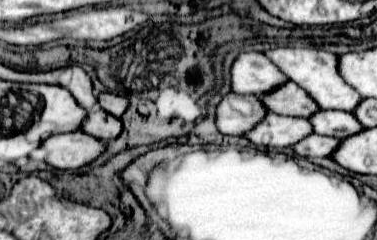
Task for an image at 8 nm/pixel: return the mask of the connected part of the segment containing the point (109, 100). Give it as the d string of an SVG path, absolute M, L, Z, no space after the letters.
M102 92L98 96L98 106L106 112L110 112L112 116L120 118L124 114L124 110L128 108L128 100L122 98L122 96L116 96L116 94L110 94L110 92Z

